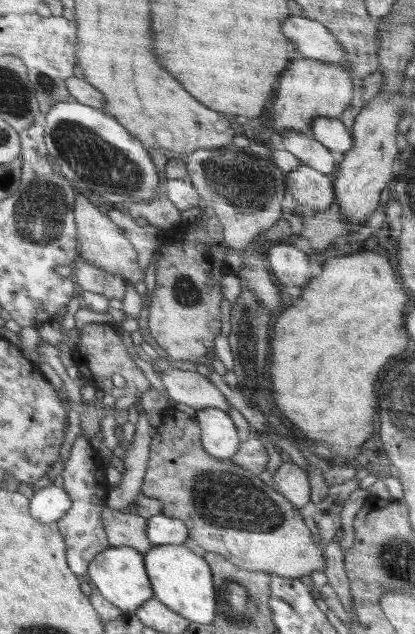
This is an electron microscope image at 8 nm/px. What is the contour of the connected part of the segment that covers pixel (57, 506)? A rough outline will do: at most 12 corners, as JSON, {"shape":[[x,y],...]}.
{"shape":[[58,482],[38,489],[30,513],[42,523],[57,522],[70,506]]}

